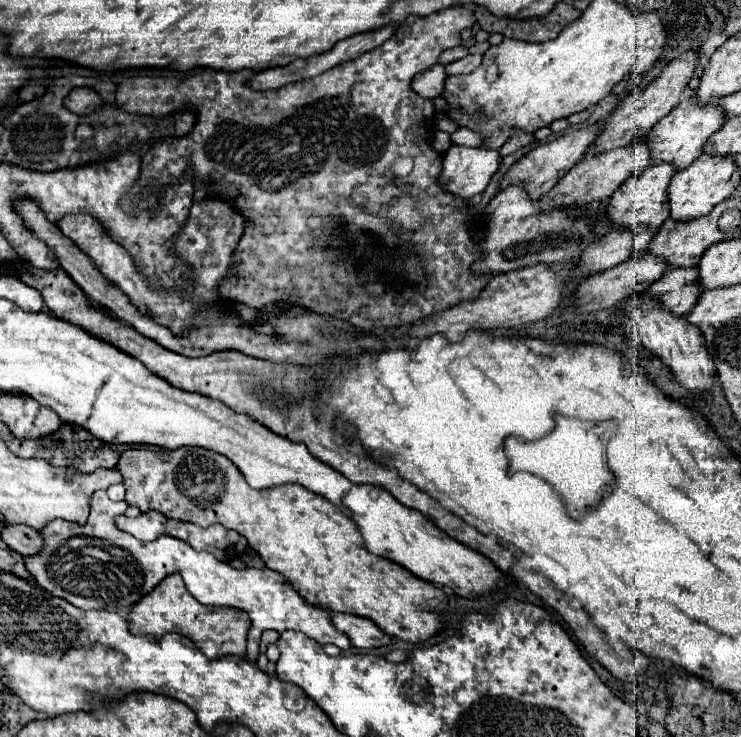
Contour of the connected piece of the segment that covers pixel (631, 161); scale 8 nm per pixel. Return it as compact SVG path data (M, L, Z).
M628 144L624 148L616 148L598 156L582 158L544 198L544 208L564 208L564 204L590 204L590 202L602 202L612 196L612 192L628 178L642 174L650 166L650 152L646 144Z

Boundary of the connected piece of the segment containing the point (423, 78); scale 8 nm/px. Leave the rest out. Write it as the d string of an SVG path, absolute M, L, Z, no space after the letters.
M434 64L432 68L428 68L428 70L424 70L424 72L414 76L412 90L416 94L420 94L422 98L436 98L444 90L444 80L446 80L444 66L442 64Z

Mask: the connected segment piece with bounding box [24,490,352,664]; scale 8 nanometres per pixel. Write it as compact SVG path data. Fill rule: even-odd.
M98 490L92 496L92 512L86 526L54 520L44 530L40 530L46 540L44 550L38 556L24 558L26 568L36 578L38 586L82 610L126 612L166 576L178 572L184 578L190 594L200 604L232 606L248 612L252 626L248 630L246 658L250 664L256 664L260 656L258 642L264 630L294 630L312 636L312 640L318 644L336 644L340 650L352 648L352 642L344 636L344 632L336 630L328 612L314 608L304 598L300 598L284 576L272 572L270 568L232 568L230 564L216 560L212 554L196 552L192 546L172 536L160 536L154 542L140 542L114 524L114 518L124 514L126 508L126 502L112 502L104 490ZM98 540L106 540L106 544L98 544ZM78 544L82 544L82 548L72 550Z

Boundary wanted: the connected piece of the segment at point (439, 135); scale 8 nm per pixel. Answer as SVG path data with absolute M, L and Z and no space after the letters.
M434 130L434 132L432 132L432 146L434 146L440 154L444 154L444 152L450 148L450 136L448 136L446 132L442 132L442 130Z

